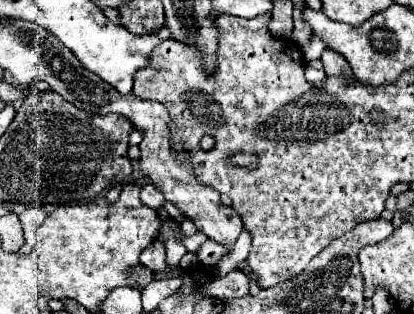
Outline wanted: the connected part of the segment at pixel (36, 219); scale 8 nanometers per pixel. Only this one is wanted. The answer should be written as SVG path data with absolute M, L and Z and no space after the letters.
M37 207L27 209L27 211L23 211L23 213L19 215L21 225L23 225L25 243L17 252L18 255L24 256L31 252L36 242L34 236L35 231L41 227L41 223L45 221L45 217L47 217L47 213L41 211L41 209L37 209Z

